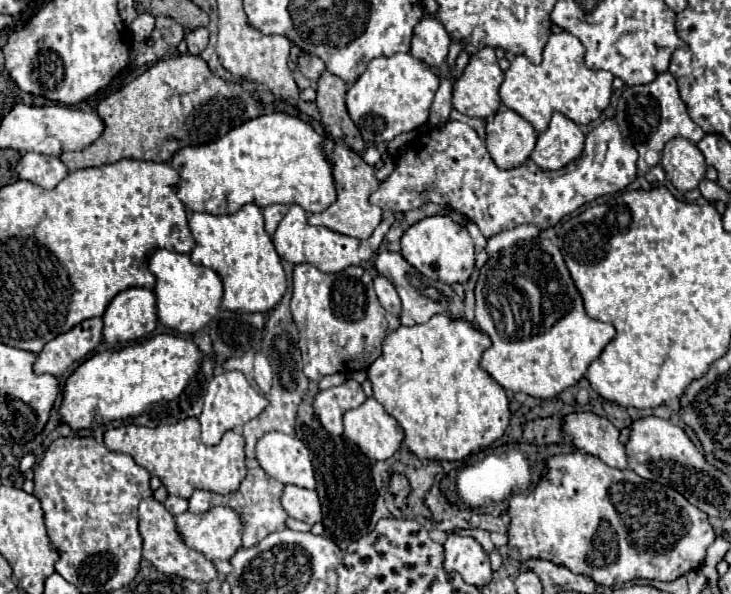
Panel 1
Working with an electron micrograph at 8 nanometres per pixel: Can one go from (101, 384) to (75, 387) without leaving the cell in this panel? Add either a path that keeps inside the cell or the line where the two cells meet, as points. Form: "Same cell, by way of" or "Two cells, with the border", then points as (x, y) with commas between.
Same cell, by way of (88, 387)

